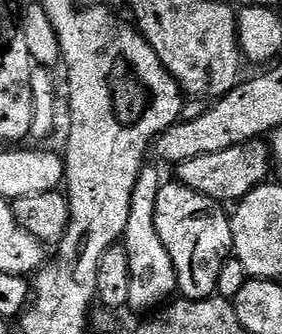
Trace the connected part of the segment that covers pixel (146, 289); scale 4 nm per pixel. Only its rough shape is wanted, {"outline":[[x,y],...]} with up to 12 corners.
{"outline":[[139,171],[122,243],[127,306],[150,313],[178,291],[156,226],[163,176]]}

